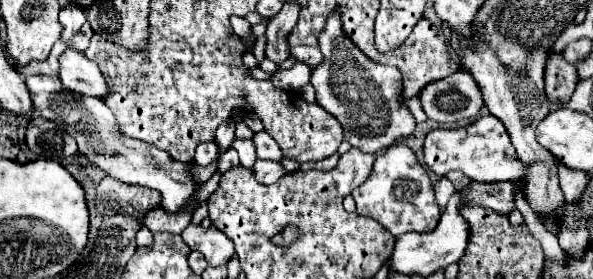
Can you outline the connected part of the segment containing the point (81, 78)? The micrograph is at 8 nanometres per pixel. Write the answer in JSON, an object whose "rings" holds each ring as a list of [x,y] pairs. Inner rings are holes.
{"rings":[[[66,48],[60,56],[58,78],[70,92],[84,96],[104,98],[110,90],[100,68],[94,62],[90,62],[82,52],[76,52],[72,48]]]}

